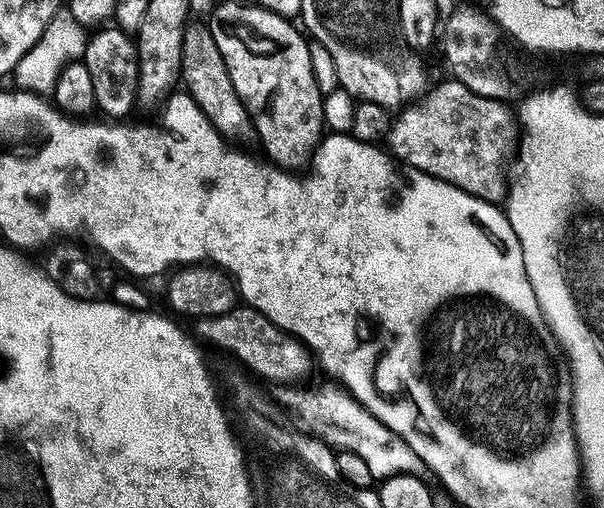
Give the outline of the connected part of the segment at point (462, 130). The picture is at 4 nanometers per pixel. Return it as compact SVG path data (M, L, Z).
M455 78L448 79L442 84L435 85L433 89L430 87L424 95L404 105L392 117L387 133L388 151L402 165L426 172L429 176L447 182L475 198L490 202L504 201L507 195L507 168L501 163L505 160L505 147L509 144L509 135L512 132L514 135L515 132L511 112L504 108L506 105L502 101L475 94Z

